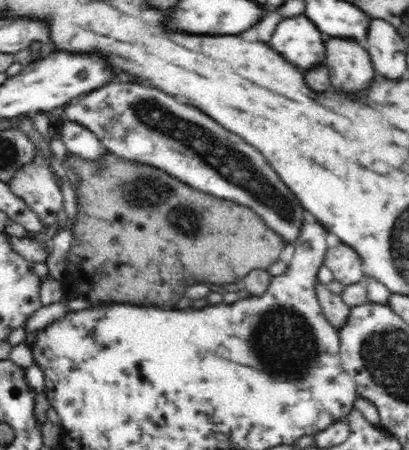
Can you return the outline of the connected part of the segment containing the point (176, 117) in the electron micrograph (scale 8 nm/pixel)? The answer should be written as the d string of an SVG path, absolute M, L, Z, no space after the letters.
M116 82L104 84L86 94L86 98L80 98L80 102L68 104L64 118L86 127L98 137L103 148L123 160L155 167L195 190L250 206L287 243L297 239L308 216L296 195L254 146L220 128L204 112L176 102L156 88Z

